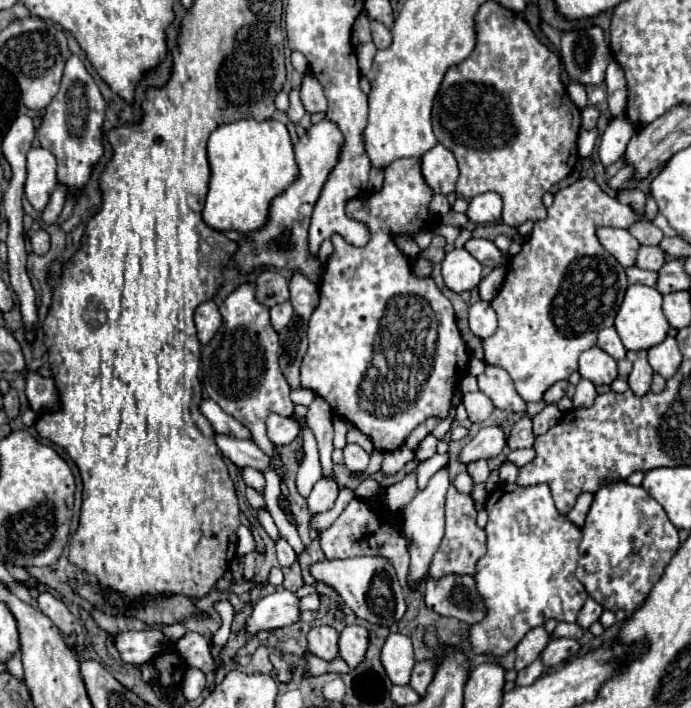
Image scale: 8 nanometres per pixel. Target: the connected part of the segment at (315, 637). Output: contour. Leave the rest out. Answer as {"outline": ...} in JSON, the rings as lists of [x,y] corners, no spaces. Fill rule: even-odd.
{"outline":[[[315,626],[307,632],[307,648],[323,660],[333,660],[339,656],[339,632],[331,626]]]}

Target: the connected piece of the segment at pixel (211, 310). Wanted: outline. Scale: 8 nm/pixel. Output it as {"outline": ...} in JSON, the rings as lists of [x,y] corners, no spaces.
{"outline":[[[213,300],[203,302],[195,310],[195,326],[197,326],[197,338],[199,338],[201,346],[205,346],[215,336],[217,328],[221,326],[221,314]]]}

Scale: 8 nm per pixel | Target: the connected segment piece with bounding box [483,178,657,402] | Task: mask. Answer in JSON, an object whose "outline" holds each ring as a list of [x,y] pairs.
{"outline":[[[581,178],[575,184],[559,190],[555,194],[553,206],[547,208],[547,218],[535,222],[529,238],[523,242],[521,252],[511,256],[507,262],[505,282],[491,302],[497,312],[499,326],[497,332],[483,340],[485,364],[505,368],[513,378],[515,390],[525,402],[539,402],[543,392],[559,380],[567,380],[577,370],[577,358],[583,350],[589,350],[597,342],[597,332],[613,326],[617,310],[623,302],[627,290],[625,268],[599,244],[595,230],[599,226],[629,228],[637,220],[651,222],[657,214],[657,202],[649,196],[645,206],[645,216],[637,216],[629,206],[607,196],[595,180]]]}

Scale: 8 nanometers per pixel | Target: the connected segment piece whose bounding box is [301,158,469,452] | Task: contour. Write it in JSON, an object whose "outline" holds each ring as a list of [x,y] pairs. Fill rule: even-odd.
{"outline":[[[395,160],[385,170],[381,192],[351,198],[347,216],[369,228],[369,242],[363,248],[347,244],[339,234],[331,236],[333,254],[327,260],[321,280],[321,300],[309,320],[309,350],[301,366],[303,388],[325,398],[335,416],[351,422],[359,432],[371,438],[381,452],[397,450],[409,434],[427,418],[445,420],[449,416],[455,388],[467,374],[469,350],[457,328],[457,316],[451,302],[435,286],[433,278],[419,278],[411,270],[411,262],[391,240],[391,234],[413,236],[421,228],[433,224],[429,214],[431,188],[425,184],[419,160]]]}

